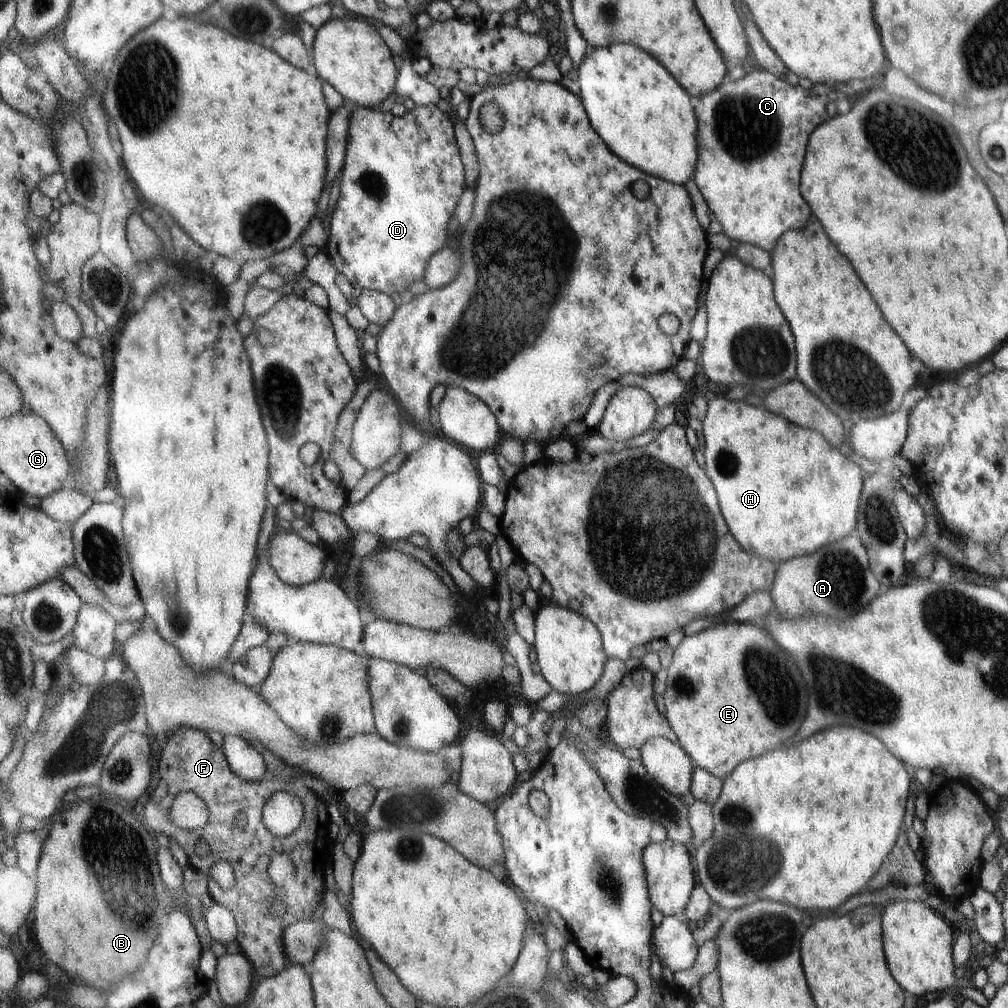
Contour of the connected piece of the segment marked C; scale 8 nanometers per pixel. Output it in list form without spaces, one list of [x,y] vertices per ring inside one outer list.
[[[748,69],[743,78],[735,81],[730,79],[724,80],[722,87],[717,88],[716,92],[709,92],[702,95],[698,106],[696,106],[696,116],[700,116],[700,168],[696,168],[695,181],[700,189],[702,198],[706,201],[710,211],[714,212],[717,221],[722,224],[723,232],[726,236],[741,243],[756,245],[767,253],[773,251],[776,240],[790,229],[802,229],[804,224],[808,222],[810,208],[804,202],[804,198],[800,196],[800,172],[802,172],[802,164],[804,164],[804,154],[806,154],[806,144],[808,144],[809,136],[813,130],[816,130],[820,124],[829,119],[826,112],[826,103],[829,102],[827,95],[808,94],[808,90],[800,84],[792,85],[788,82],[774,76],[771,72],[765,70]]]

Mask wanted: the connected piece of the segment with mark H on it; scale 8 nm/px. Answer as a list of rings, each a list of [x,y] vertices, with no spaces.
[[[714,392],[708,396],[707,413],[702,420],[705,440],[705,446],[702,446],[704,450],[702,451],[705,456],[705,467],[708,476],[712,476],[712,480],[716,480],[716,492],[720,492],[720,508],[724,508],[727,527],[734,534],[742,548],[749,554],[754,554],[778,564],[782,561],[789,561],[794,557],[811,555],[816,549],[853,534],[857,525],[858,503],[865,477],[861,470],[861,462],[844,454],[841,448],[833,447],[818,432],[794,426],[794,424],[786,422],[784,418],[768,412],[766,408],[754,408],[754,406],[748,406],[746,402],[732,402],[724,396],[726,394],[716,396]]]

